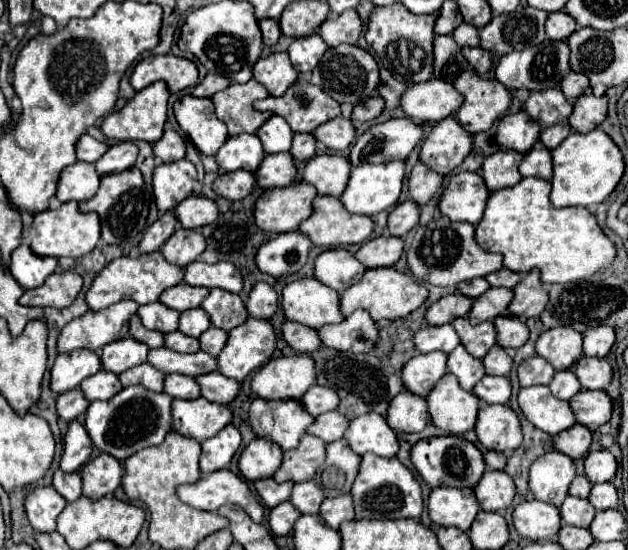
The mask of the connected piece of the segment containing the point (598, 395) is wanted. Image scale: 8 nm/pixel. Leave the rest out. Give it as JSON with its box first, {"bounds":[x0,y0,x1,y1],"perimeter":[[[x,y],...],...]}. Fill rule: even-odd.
{"bounds":[569,390,611,430],"perimeter":[[[579,390],[571,400],[569,406],[579,424],[589,426],[591,430],[605,424],[611,416],[611,398],[603,390]]]}

